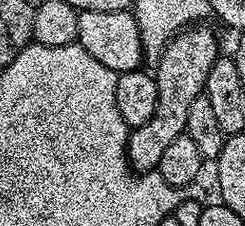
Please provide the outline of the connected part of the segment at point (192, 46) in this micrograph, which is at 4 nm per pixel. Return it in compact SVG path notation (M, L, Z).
M190 25L180 31L174 39L161 50L161 58L156 60L155 78L159 89L159 105L155 105L155 117L147 121L147 125L132 128L127 141L127 149L123 153L129 159L134 171L155 171L159 165L159 157L175 142L175 137L185 134L187 113L190 106L205 90L207 73L211 73L211 65L219 57L217 39L209 25Z

